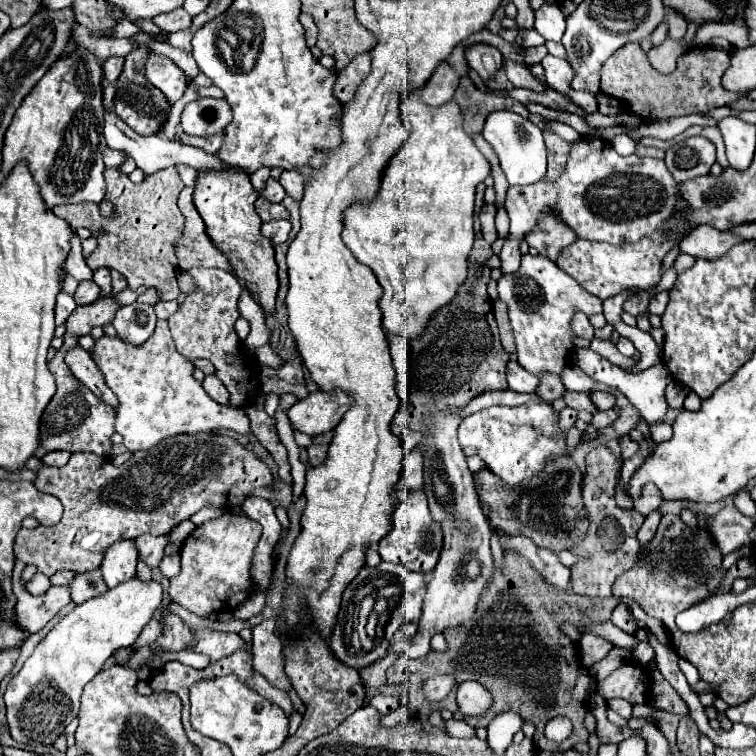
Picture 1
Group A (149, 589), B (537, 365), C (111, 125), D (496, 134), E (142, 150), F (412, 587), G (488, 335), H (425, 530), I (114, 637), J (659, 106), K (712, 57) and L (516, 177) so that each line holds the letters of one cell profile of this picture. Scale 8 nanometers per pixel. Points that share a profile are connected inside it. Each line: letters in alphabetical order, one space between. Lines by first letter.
A I
B
C E
D L
F
G
H
J K

